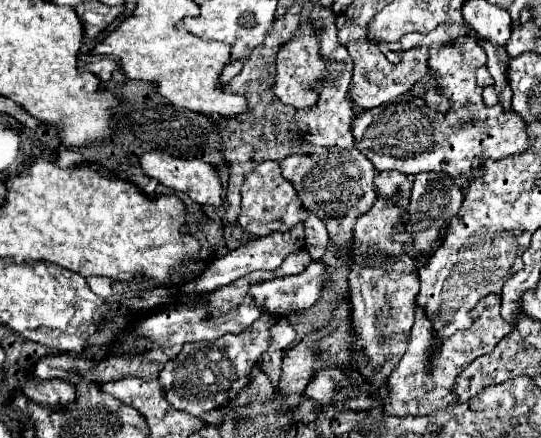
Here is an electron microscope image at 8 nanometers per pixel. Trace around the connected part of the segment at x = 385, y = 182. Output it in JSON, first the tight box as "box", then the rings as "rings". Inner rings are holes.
{"box":[373,172,413,208],"rings":[[[379,172],[373,180],[377,194],[383,194],[383,198],[393,198],[395,194],[399,194],[399,206],[407,208],[409,204],[409,194],[411,194],[411,186],[413,180],[411,176],[403,174],[403,172]]]}

